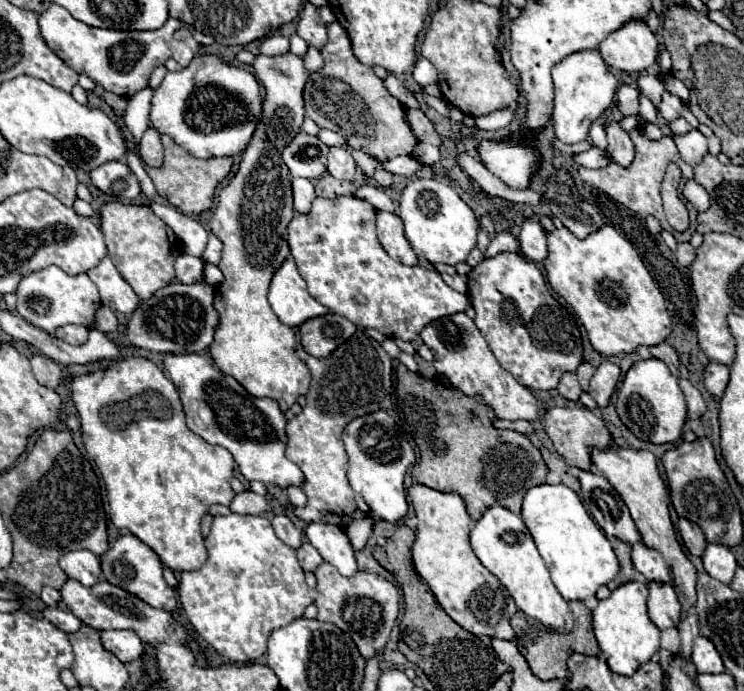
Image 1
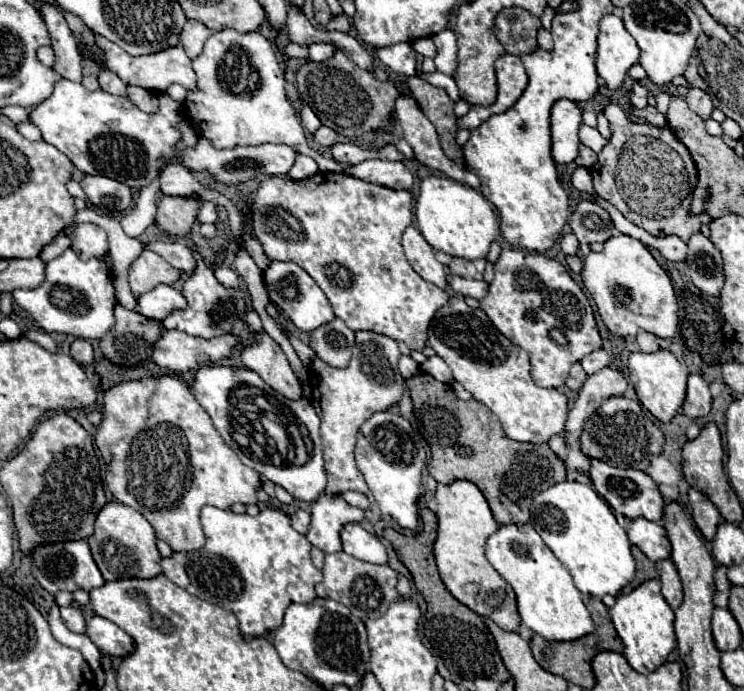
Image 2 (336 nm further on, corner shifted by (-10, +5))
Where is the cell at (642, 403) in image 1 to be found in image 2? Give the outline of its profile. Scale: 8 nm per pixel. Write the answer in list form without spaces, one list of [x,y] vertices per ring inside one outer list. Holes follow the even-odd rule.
[[[658,350],[658,352],[636,352],[630,354],[628,358],[628,374],[630,382],[638,394],[638,400],[662,422],[670,422],[676,412],[680,410],[684,398],[686,398],[686,378],[688,378],[688,368],[678,362],[678,358],[668,352],[668,350]]]

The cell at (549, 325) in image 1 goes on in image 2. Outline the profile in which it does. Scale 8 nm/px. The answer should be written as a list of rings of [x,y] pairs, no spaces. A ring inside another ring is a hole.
[[[504,248],[498,262],[494,264],[494,280],[488,288],[488,294],[480,300],[482,310],[488,314],[490,322],[516,346],[524,348],[532,362],[532,380],[542,388],[560,388],[568,378],[568,370],[574,362],[580,362],[586,354],[602,348],[602,338],[596,328],[592,306],[584,290],[572,280],[566,268],[538,252]]]

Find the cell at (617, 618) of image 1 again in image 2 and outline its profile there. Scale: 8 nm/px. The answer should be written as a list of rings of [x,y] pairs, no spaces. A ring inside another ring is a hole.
[[[648,580],[630,594],[618,596],[616,604],[610,608],[610,618],[618,636],[624,642],[626,660],[640,674],[654,672],[658,666],[666,662],[668,654],[676,648],[674,612],[660,592],[660,580]]]

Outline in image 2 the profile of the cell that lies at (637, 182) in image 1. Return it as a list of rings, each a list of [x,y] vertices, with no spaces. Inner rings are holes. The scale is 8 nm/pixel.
[[[608,104],[604,108],[604,115],[610,123],[612,134],[608,144],[598,154],[598,194],[612,202],[626,220],[644,228],[648,234],[676,234],[680,240],[688,242],[692,234],[700,232],[702,224],[712,222],[706,212],[690,214],[698,170],[688,148],[674,136],[670,128],[630,122],[618,104]]]

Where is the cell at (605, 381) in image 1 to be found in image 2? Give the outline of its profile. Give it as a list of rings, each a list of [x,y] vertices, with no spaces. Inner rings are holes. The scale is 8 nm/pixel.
[[[604,368],[586,378],[580,390],[580,396],[574,408],[570,410],[566,426],[564,426],[566,448],[568,448],[566,466],[570,470],[588,474],[590,458],[584,456],[584,452],[580,450],[580,434],[584,432],[584,422],[602,406],[604,400],[612,396],[622,396],[624,392],[626,392],[626,378],[622,376],[622,372],[614,368]]]

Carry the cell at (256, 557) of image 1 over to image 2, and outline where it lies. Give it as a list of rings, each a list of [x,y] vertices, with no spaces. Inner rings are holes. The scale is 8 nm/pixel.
[[[216,506],[202,508],[202,528],[206,534],[206,544],[198,552],[174,552],[168,558],[162,558],[162,572],[188,594],[208,600],[216,606],[222,606],[236,614],[240,630],[244,636],[256,638],[282,624],[284,610],[292,602],[308,604],[316,598],[314,586],[322,580],[322,572],[314,568],[310,560],[310,542],[290,526],[290,518],[284,512],[266,508],[258,516],[234,514],[232,510],[220,510]]]

